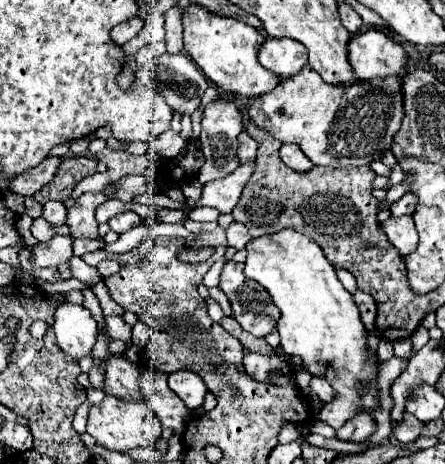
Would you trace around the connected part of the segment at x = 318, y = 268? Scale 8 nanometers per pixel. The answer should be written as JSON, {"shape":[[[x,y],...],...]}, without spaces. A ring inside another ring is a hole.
{"shape":[[[286,228],[284,232],[276,232],[272,236],[252,238],[246,250],[248,258],[244,262],[244,274],[262,284],[282,312],[276,326],[282,338],[282,350],[288,356],[300,356],[312,376],[324,374],[338,392],[336,400],[322,406],[318,420],[336,430],[344,426],[344,420],[358,412],[372,414],[378,406],[378,364],[368,356],[368,332],[360,320],[358,306],[354,304],[352,294],[336,278],[336,270],[326,260],[322,248],[308,236]],[[362,382],[368,382],[368,392],[364,396],[358,394],[358,386]]]}

